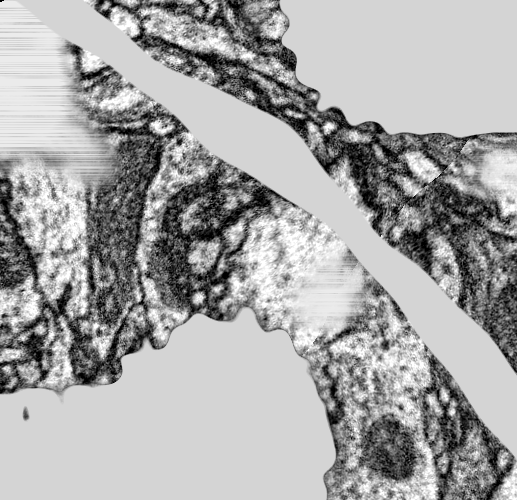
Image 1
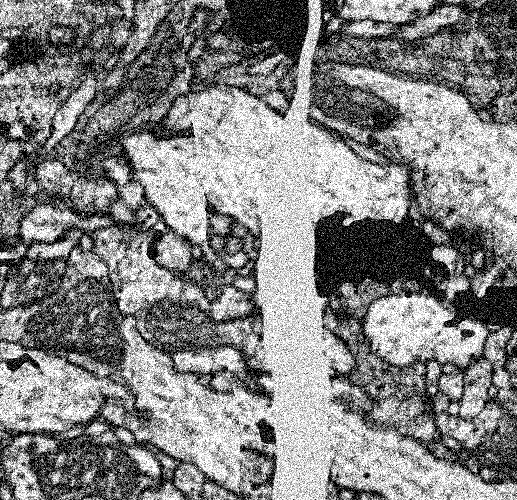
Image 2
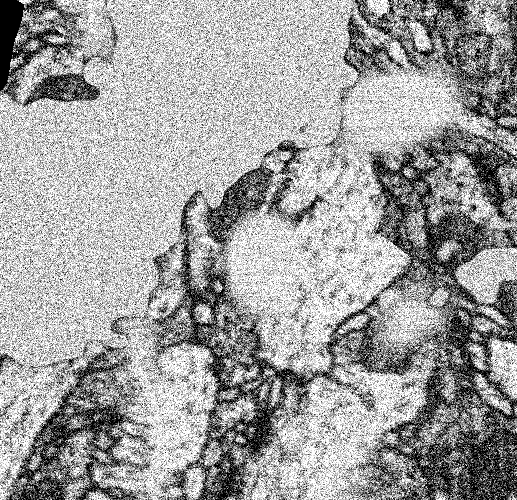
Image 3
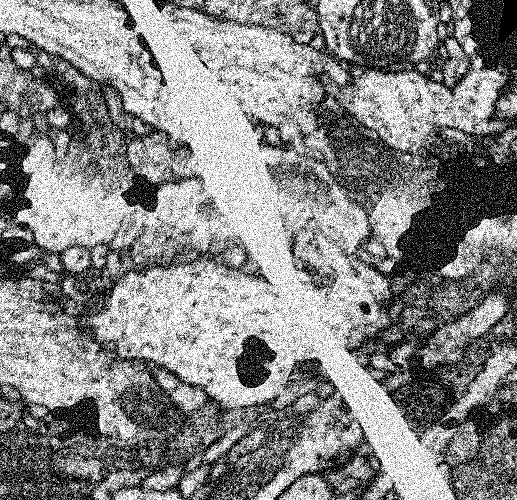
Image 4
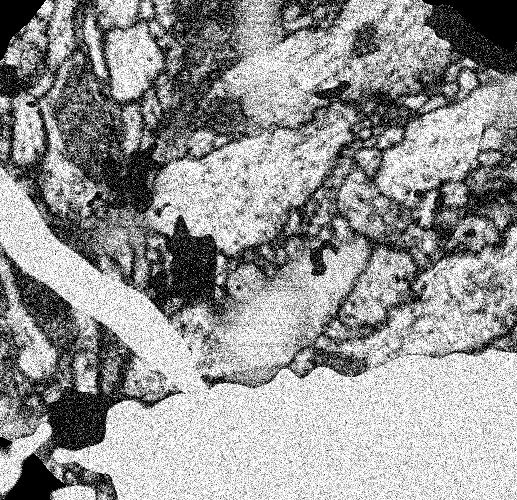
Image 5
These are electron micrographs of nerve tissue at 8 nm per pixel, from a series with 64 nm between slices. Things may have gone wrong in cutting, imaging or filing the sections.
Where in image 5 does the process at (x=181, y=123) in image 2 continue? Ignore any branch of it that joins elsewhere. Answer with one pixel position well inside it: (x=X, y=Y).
(x=116, y=242)

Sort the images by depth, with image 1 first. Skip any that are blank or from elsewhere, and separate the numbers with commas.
1, 5, 4, 3, 2

